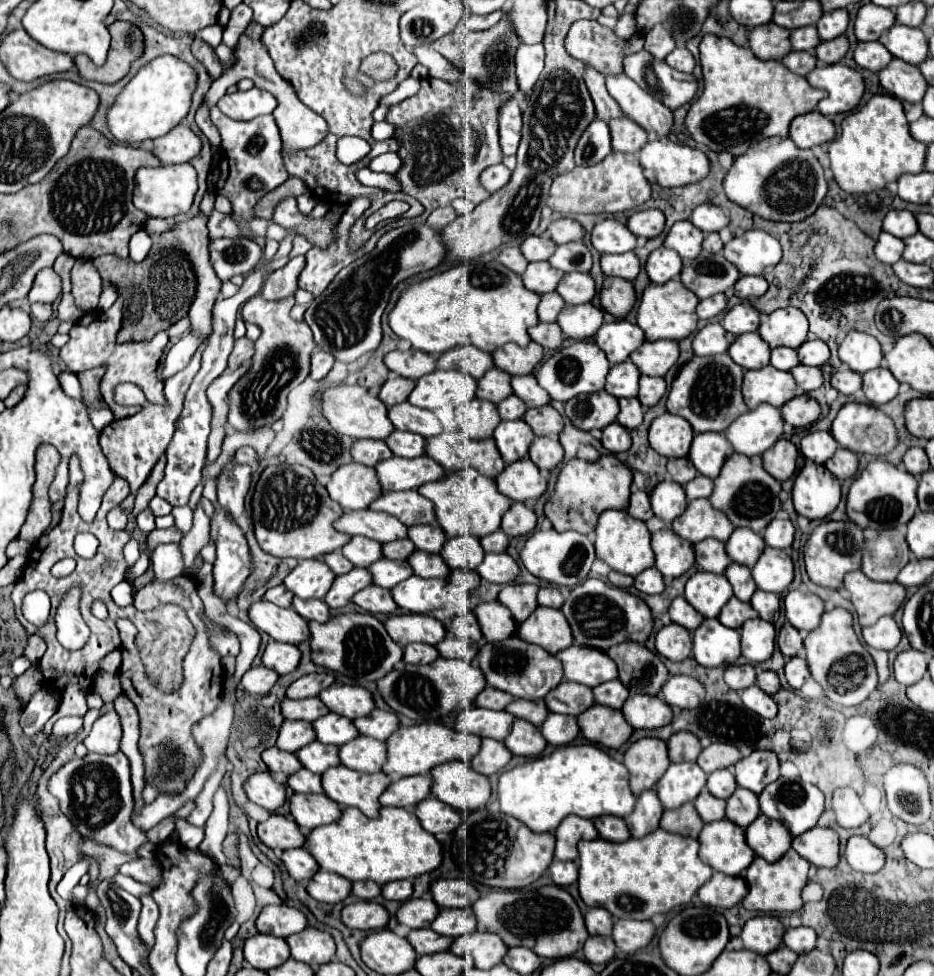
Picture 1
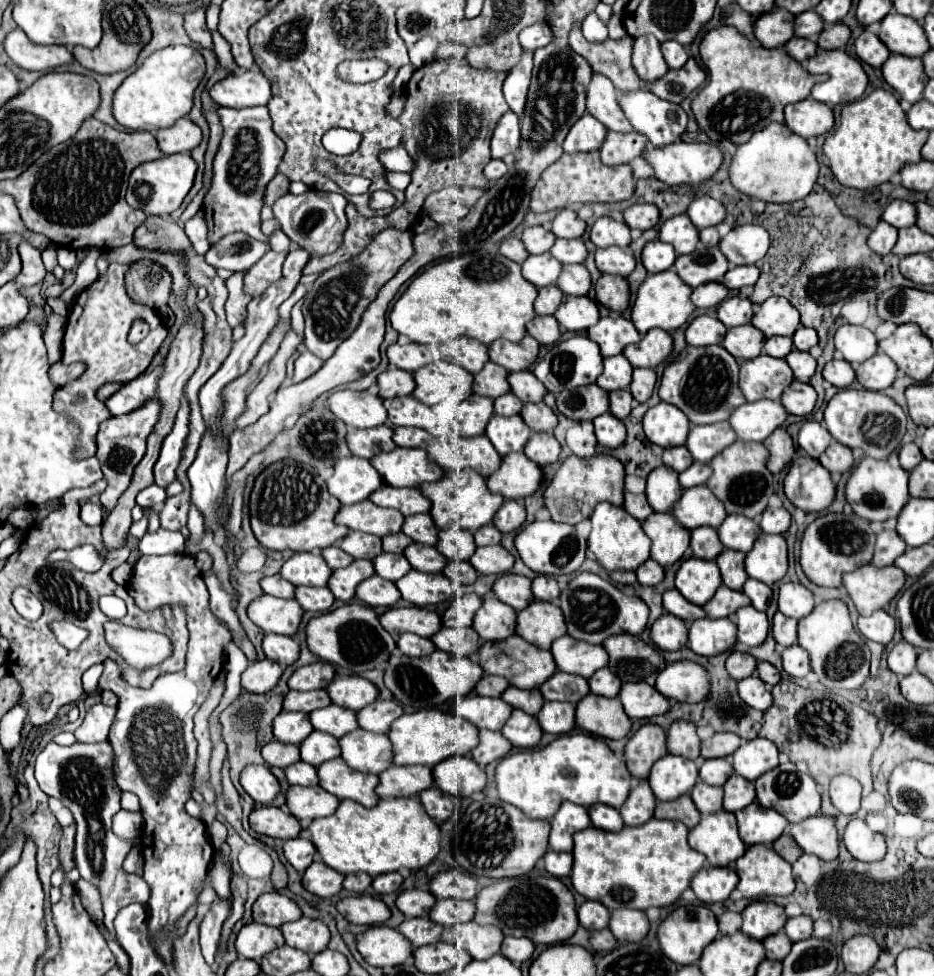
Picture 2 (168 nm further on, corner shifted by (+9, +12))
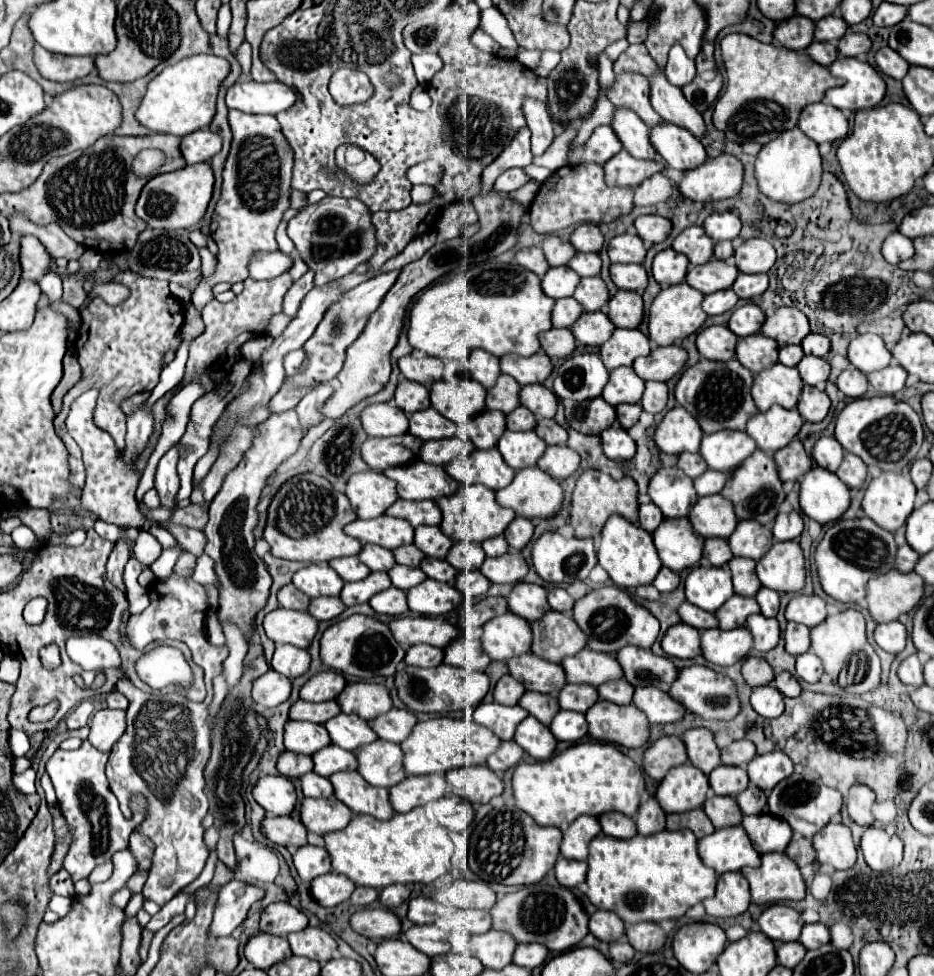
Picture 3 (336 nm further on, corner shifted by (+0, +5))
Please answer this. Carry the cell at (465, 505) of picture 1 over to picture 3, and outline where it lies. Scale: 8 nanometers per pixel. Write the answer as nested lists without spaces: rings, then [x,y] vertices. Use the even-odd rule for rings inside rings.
[[[463,485],[453,497],[441,497],[435,501],[443,513],[441,531],[453,541],[469,541],[469,543],[483,543],[485,539],[503,535],[505,527],[513,521],[513,509],[505,509],[497,505],[495,491],[487,489],[485,485]]]

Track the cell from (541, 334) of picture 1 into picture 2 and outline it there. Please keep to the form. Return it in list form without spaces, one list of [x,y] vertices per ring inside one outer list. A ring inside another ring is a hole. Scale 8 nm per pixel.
[[[536,316],[532,322],[528,322],[526,330],[542,346],[556,344],[560,340],[560,336],[562,336],[560,334],[560,326],[558,326],[558,322],[556,322],[554,316]]]

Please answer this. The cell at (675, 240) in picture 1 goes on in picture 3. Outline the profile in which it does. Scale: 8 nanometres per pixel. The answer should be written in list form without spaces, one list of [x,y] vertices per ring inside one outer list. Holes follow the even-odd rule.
[[[687,227],[685,231],[681,231],[675,241],[673,241],[673,249],[677,253],[687,255],[687,259],[693,265],[703,265],[709,261],[709,257],[713,255],[713,241],[705,235],[703,227]]]

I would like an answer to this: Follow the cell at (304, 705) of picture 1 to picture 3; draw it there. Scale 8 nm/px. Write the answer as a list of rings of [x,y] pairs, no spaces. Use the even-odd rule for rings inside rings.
[[[299,699],[293,707],[289,717],[297,719],[297,721],[313,721],[313,723],[325,723],[331,717],[339,715],[341,709],[335,701],[325,701],[325,703],[309,703]]]

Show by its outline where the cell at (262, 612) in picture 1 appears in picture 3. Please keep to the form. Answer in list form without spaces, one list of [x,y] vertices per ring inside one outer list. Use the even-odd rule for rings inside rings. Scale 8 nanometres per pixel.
[[[283,607],[271,611],[263,619],[269,639],[307,649],[317,633],[317,621],[307,611],[287,611]]]

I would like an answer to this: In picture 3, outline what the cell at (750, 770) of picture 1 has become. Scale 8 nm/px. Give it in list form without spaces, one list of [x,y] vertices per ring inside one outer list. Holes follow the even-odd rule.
[[[771,751],[767,755],[755,755],[747,765],[749,781],[769,793],[781,779],[793,773],[793,763],[783,751]]]

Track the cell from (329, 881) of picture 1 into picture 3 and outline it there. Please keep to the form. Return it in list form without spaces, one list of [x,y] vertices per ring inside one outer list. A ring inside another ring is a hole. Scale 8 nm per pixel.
[[[333,871],[311,881],[311,895],[323,907],[335,907],[335,905],[347,901],[351,897],[353,889],[355,889],[353,881],[349,881],[345,875],[333,873]]]

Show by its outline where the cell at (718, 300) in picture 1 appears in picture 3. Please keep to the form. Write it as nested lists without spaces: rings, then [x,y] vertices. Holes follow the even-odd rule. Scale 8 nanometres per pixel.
[[[727,289],[727,291],[717,291],[717,293],[707,295],[707,297],[703,299],[703,311],[705,311],[707,315],[721,315],[721,313],[733,309],[733,307],[737,305],[737,301],[739,301],[739,297],[737,297],[731,289]]]

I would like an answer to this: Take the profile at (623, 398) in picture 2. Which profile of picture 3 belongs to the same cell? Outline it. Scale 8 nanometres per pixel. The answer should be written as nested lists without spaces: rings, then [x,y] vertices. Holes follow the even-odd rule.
[[[627,403],[617,405],[615,409],[617,409],[617,421],[621,423],[623,429],[629,429],[631,425],[635,425],[639,415],[641,415],[641,411],[643,411],[641,405],[627,405]]]

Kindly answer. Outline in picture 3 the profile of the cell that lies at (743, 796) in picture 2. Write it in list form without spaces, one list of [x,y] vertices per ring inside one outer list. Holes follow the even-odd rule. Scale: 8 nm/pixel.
[[[753,783],[745,791],[737,793],[735,801],[737,801],[737,805],[739,805],[743,815],[759,815],[759,813],[763,813],[767,809],[767,795],[765,795],[765,791],[757,789]]]

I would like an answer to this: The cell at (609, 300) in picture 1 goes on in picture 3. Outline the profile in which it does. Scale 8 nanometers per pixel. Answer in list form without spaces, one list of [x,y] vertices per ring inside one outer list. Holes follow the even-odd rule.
[[[617,291],[609,301],[609,319],[615,327],[639,327],[643,319],[643,299],[635,291]]]

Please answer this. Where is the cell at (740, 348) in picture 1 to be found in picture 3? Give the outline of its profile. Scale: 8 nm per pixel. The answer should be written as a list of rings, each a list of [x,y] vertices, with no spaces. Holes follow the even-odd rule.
[[[753,333],[753,335],[741,337],[737,341],[737,359],[751,373],[759,373],[759,371],[775,365],[777,351],[779,351],[777,341],[765,337],[763,333]]]

